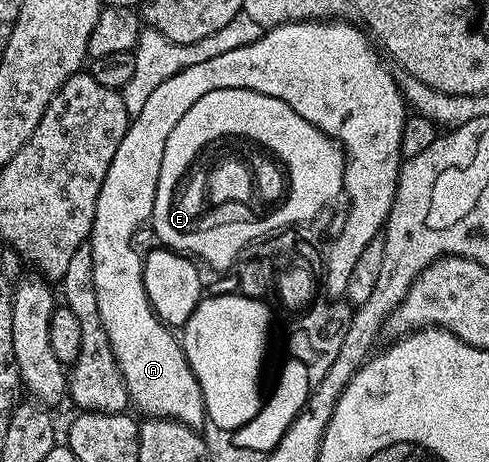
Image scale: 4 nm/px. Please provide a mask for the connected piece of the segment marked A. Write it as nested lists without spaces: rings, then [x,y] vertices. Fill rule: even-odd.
[[[288,21],[282,23],[279,27],[264,30],[261,38],[253,41],[253,45],[244,45],[241,49],[232,49],[230,53],[221,53],[217,57],[212,57],[209,61],[200,61],[198,65],[189,65],[189,69],[181,69],[181,73],[173,73],[173,77],[169,77],[169,81],[161,81],[161,85],[157,85],[157,89],[145,101],[145,106],[141,108],[141,113],[134,115],[128,122],[125,137],[121,137],[121,145],[117,145],[117,154],[113,156],[113,162],[109,165],[109,173],[105,173],[105,181],[101,185],[101,193],[97,193],[97,213],[93,217],[89,242],[91,252],[93,253],[93,285],[95,286],[94,297],[97,301],[97,313],[101,317],[103,334],[109,337],[109,345],[113,345],[113,353],[117,357],[117,365],[121,369],[123,380],[127,386],[128,400],[133,404],[133,407],[136,407],[136,409],[134,408],[136,412],[144,411],[143,415],[147,417],[173,419],[194,429],[201,428],[200,426],[204,426],[205,423],[201,385],[185,357],[182,342],[176,336],[175,339],[171,336],[171,333],[173,333],[172,328],[164,323],[155,314],[154,308],[151,307],[150,299],[146,295],[145,285],[143,284],[143,259],[140,253],[138,255],[131,248],[131,238],[134,237],[135,230],[142,223],[146,224],[153,213],[153,205],[157,197],[157,185],[161,177],[161,157],[165,157],[165,141],[169,141],[169,133],[173,133],[173,128],[177,126],[177,121],[181,121],[181,117],[185,117],[185,113],[189,113],[189,109],[193,109],[193,105],[197,105],[197,101],[201,101],[201,97],[205,97],[205,93],[213,93],[213,89],[221,89],[222,87],[240,87],[241,89],[249,89],[269,97],[277,97],[277,101],[285,101],[285,105],[289,105],[289,109],[293,109],[293,113],[297,113],[300,117],[305,117],[305,121],[309,121],[309,125],[321,129],[329,138],[335,140],[342,147],[345,156],[343,165],[343,195],[345,200],[347,199],[345,214],[351,219],[355,219],[355,217],[359,217],[359,219],[361,217],[365,217],[365,219],[369,219],[369,217],[371,219],[387,219],[389,217],[391,206],[395,200],[395,190],[397,189],[401,166],[401,129],[407,120],[409,108],[404,100],[403,92],[399,90],[398,78],[394,74],[391,76],[390,69],[379,60],[380,52],[377,50],[376,44],[369,38],[368,32],[362,26],[359,26],[360,28],[354,27],[351,23],[343,22],[347,21]]]

